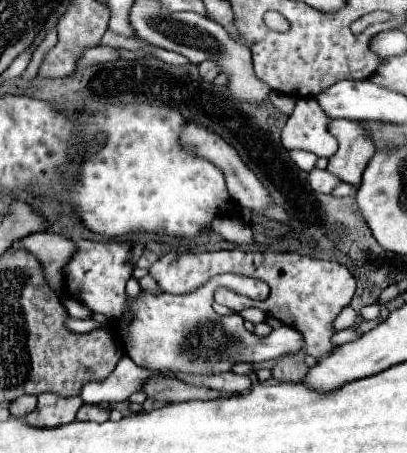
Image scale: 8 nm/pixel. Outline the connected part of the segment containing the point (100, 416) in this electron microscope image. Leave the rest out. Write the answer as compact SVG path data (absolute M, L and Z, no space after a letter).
M82 405L76 419L78 421L98 421L98 423L102 423L102 421L108 421L108 413L110 411L104 411L98 405Z

